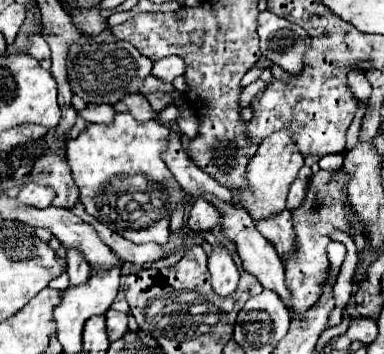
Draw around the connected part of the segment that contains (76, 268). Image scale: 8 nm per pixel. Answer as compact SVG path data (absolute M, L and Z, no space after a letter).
M66 247L66 257L68 257L68 277L72 285L80 285L84 281L88 281L90 277L90 265L86 263L86 257L82 255L82 251L70 251L70 247Z

